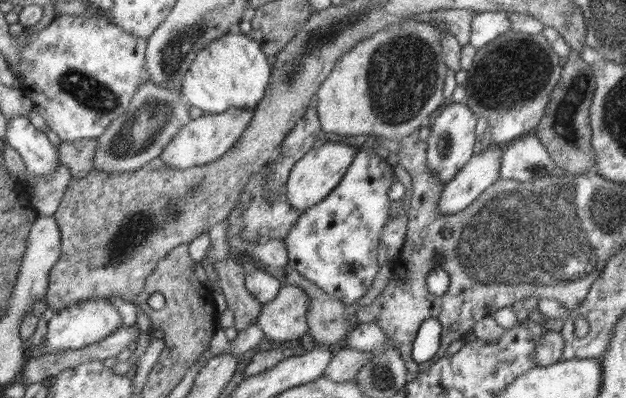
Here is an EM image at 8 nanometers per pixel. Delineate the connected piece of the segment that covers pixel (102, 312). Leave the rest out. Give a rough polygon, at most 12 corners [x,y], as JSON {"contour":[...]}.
{"contour":[[107,299],[66,305],[42,354],[85,348],[122,326]]}

